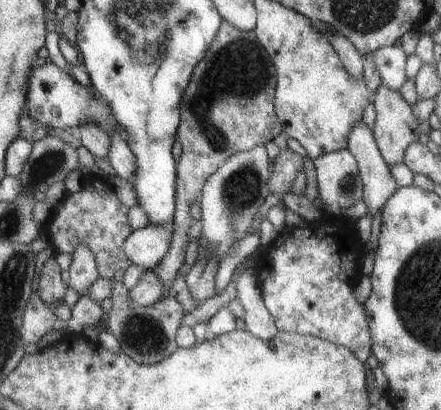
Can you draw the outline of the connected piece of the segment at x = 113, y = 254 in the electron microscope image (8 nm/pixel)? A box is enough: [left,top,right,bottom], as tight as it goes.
[43,177,133,280]

